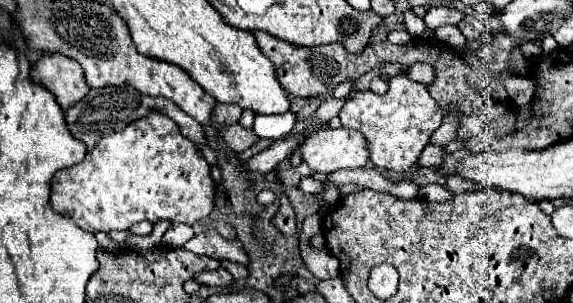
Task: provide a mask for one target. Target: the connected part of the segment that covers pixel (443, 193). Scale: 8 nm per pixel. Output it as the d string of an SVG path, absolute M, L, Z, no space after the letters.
M427 184L421 188L421 196L431 202L447 202L447 200L453 200L455 192L443 184Z

